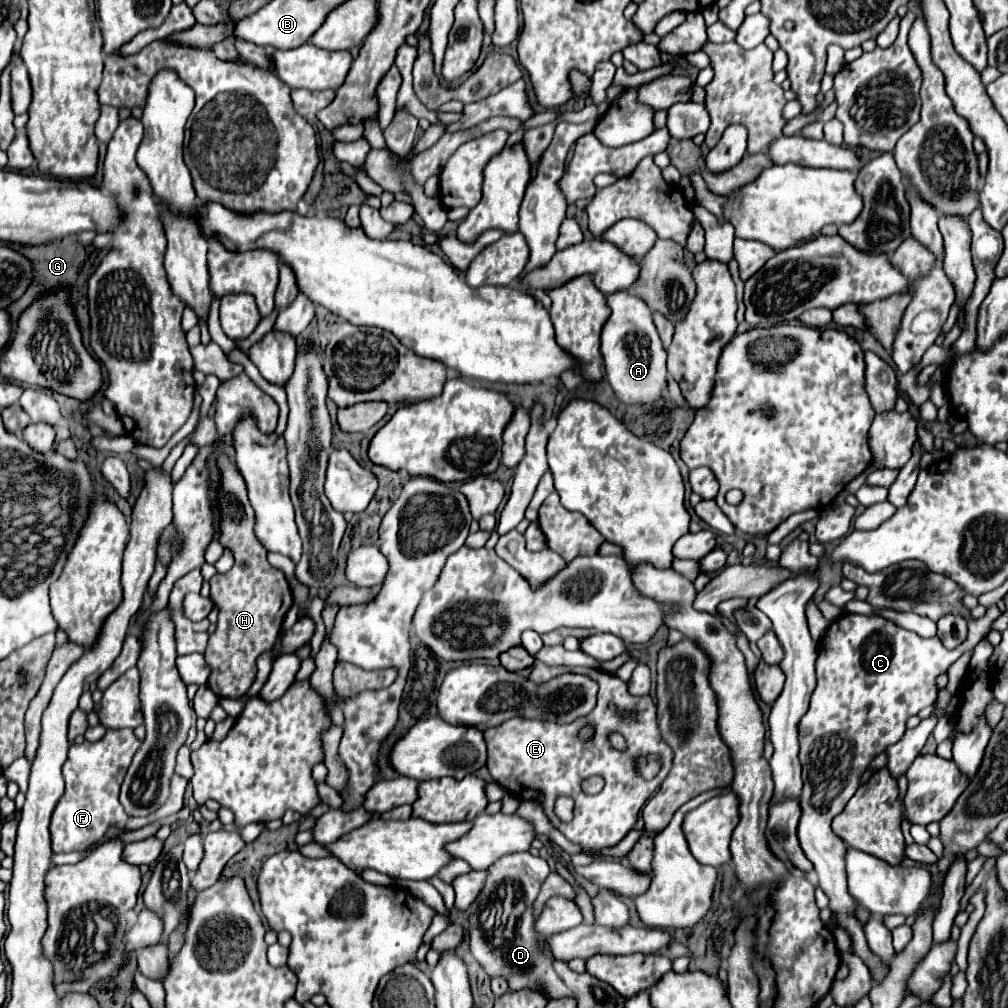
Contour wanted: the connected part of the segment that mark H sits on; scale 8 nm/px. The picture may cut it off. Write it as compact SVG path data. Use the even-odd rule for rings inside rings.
M227 455L217 457L221 483L217 489L217 505L221 513L221 535L219 543L231 549L235 565L223 575L211 577L211 599L219 607L217 631L209 637L209 649L205 659L211 667L209 689L217 697L241 697L253 685L257 677L257 657L271 651L283 619L293 605L293 591L285 573L267 561L267 549L255 535L255 511L249 503L245 481L239 469L229 461Z

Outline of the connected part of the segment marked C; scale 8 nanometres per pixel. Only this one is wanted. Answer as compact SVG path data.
M997 605L987 607L985 615L981 619L969 621L969 633L967 639L955 647L947 649L939 637L919 637L913 631L897 627L893 621L881 619L879 615L857 615L857 613L845 613L841 615L833 627L825 631L825 637L821 639L821 645L818 645L819 653L815 663L817 669L817 687L811 695L811 703L807 713L799 721L799 761L803 765L803 793L801 793L801 819L799 819L799 843L805 853L805 857L813 863L817 877L819 877L819 887L825 889L829 897L829 909L833 911L837 925L843 927L853 943L853 953L865 961L869 967L869 973L875 983L881 983L885 975L891 969L891 961L881 961L871 947L867 945L863 925L857 919L857 901L851 897L847 885L845 885L845 853L847 845L833 833L831 821L835 815L843 811L847 801L855 795L855 791L861 785L861 775L869 767L875 755L883 753L889 745L897 743L907 729L907 719L911 715L917 715L921 709L929 707L937 699L937 685L935 677L945 673L951 663L955 663L965 651L971 651L991 629L993 621L1001 611Z

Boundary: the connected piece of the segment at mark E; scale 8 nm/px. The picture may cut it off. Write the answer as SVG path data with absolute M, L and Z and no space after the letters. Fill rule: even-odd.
M579 669L579 673L591 677L599 683L597 707L589 717L581 717L569 725L553 725L547 721L529 721L529 719L509 719L497 727L485 731L487 741L487 769L499 787L511 793L517 799L533 799L539 801L551 819L551 823L573 843L583 847L601 849L617 845L637 823L639 811L649 801L649 797L659 789L661 781L667 777L673 761L673 751L661 741L655 703L649 695L633 697L627 691L627 683L623 683L617 675L601 671L601 669ZM615 703L619 709L637 709L635 721L625 721L617 713L609 709ZM583 727L593 729L593 737L581 739L579 731ZM617 731L625 737L627 749L617 751L609 743L609 735ZM647 755L661 757L661 771L651 781L641 781L637 773L637 761ZM601 775L605 779L605 787L597 795L585 795L581 783L587 777ZM557 797L571 797L575 801L573 819L569 823L561 821L555 815L555 799Z

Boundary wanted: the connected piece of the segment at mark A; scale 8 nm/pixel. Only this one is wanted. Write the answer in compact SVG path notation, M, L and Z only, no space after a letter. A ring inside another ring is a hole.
M627 291L607 295L607 307L611 309L611 315L601 333L601 355L607 369L607 379L623 403L653 405L667 385L669 375L665 367L667 353L663 351L661 339L653 325L653 313L645 301Z

